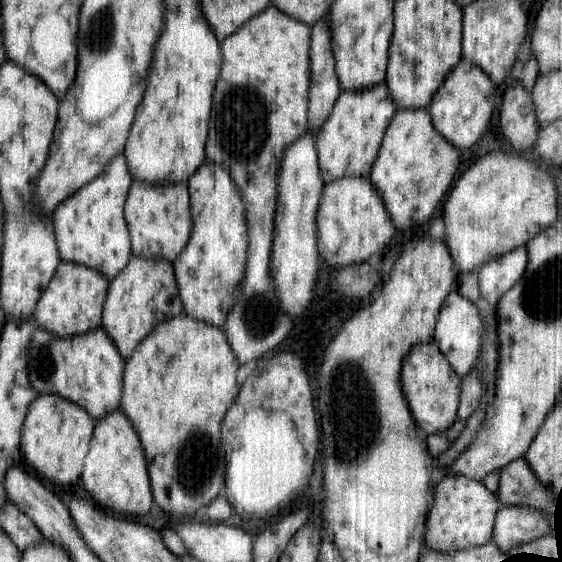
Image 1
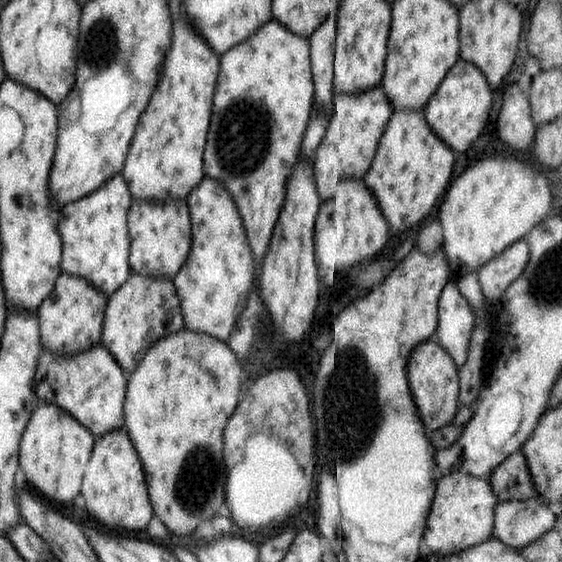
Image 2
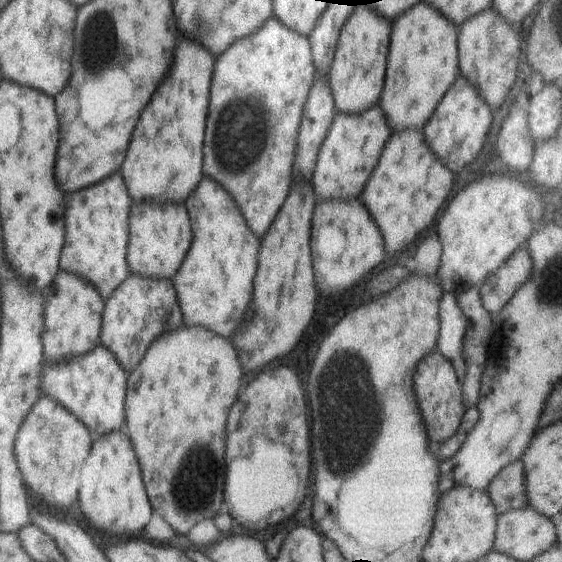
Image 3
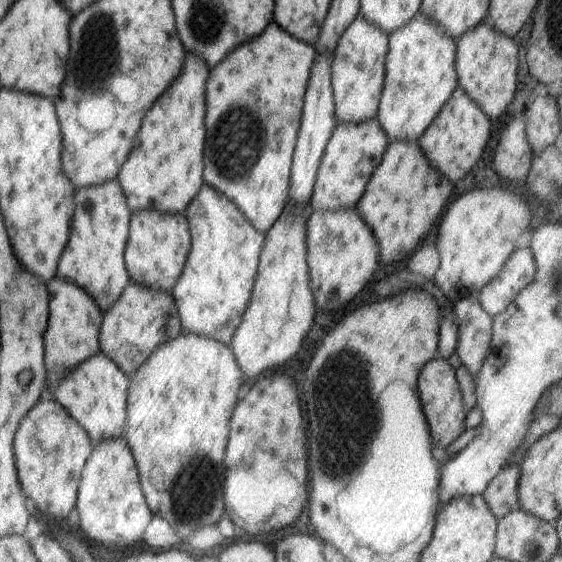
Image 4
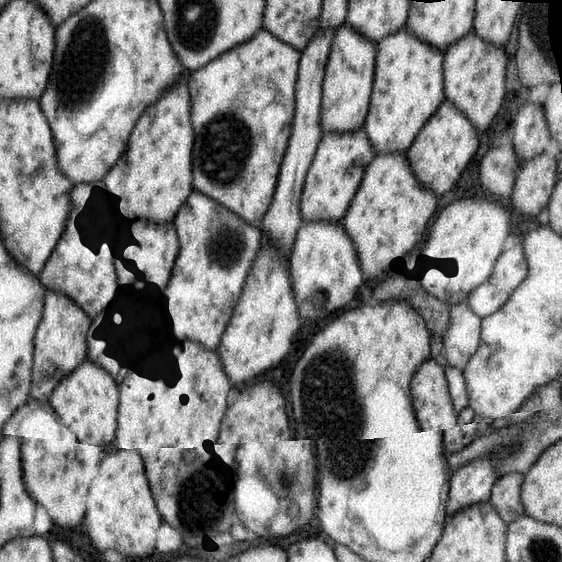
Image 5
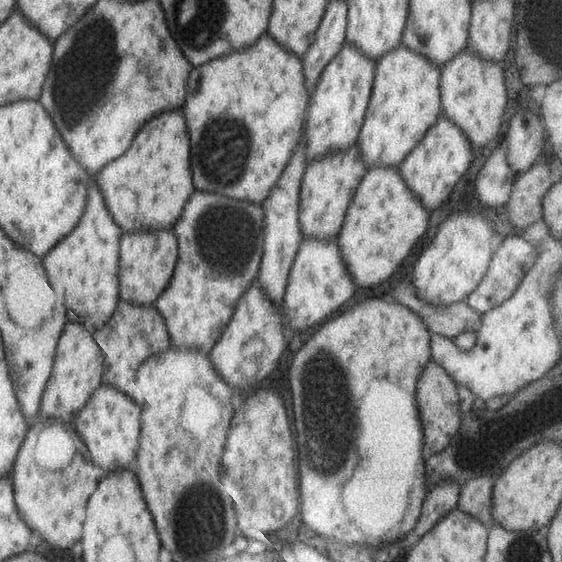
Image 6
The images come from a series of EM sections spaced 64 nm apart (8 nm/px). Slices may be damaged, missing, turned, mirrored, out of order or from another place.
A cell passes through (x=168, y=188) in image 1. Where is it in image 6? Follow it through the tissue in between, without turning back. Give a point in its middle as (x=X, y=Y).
(x=146, y=258)

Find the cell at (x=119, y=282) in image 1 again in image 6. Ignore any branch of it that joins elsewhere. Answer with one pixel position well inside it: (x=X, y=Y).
(x=135, y=333)

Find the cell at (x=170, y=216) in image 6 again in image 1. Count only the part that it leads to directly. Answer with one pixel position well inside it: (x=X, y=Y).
(x=167, y=142)

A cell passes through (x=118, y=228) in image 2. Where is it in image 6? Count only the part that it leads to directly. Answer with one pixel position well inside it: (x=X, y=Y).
(x=81, y=269)

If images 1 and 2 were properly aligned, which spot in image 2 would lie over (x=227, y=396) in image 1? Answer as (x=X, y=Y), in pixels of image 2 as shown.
(x=228, y=404)

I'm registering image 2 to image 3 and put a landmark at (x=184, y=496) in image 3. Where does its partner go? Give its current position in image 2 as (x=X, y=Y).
(x=185, y=504)

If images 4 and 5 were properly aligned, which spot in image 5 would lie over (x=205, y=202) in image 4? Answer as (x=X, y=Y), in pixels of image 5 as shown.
(x=194, y=202)

